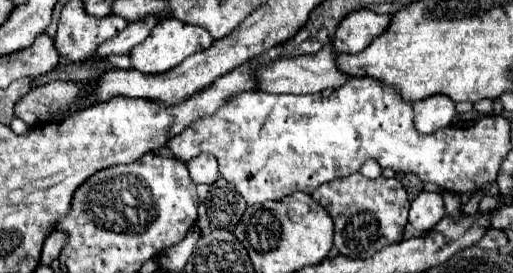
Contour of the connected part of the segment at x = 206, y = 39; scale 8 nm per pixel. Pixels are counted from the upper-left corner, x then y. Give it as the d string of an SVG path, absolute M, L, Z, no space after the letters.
M166 18L154 26L152 34L142 44L138 44L130 50L132 66L144 74L164 74L164 72L176 68L178 64L182 64L188 56L210 48L212 42L214 42L214 38L204 28L180 22L176 18Z

